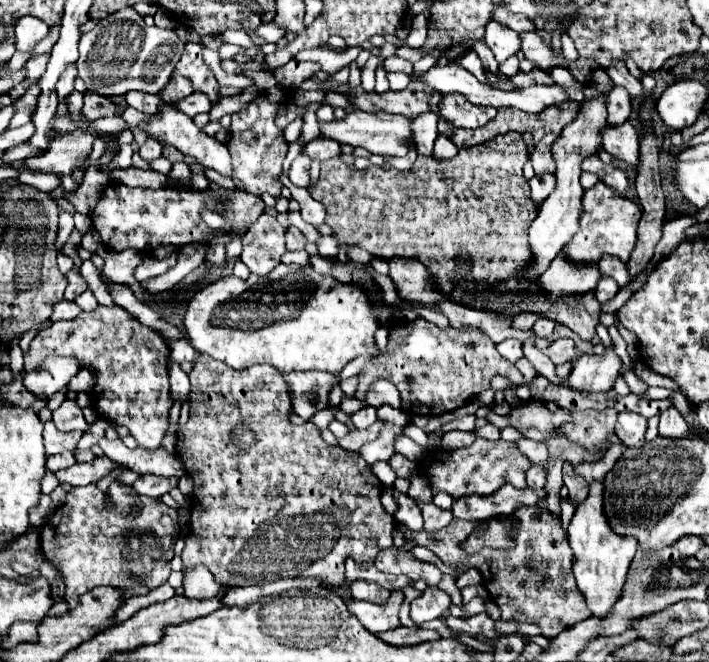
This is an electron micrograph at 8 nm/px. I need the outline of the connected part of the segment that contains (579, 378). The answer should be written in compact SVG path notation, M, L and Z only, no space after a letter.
M610 346L602 356L582 354L574 362L574 370L568 382L570 388L578 392L606 392L614 386L620 370L622 370L622 360L614 352L614 346Z

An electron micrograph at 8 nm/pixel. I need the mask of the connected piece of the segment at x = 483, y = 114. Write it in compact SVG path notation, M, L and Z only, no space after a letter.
M456 92L450 96L442 96L442 100L438 102L438 108L440 108L440 114L458 128L480 128L486 122L490 122L498 112L496 108L470 104L462 94L456 94Z

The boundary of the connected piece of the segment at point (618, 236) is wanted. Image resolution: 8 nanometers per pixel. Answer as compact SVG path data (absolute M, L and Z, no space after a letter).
M596 182L594 188L586 190L582 204L584 204L582 208L584 212L580 220L580 230L570 240L570 244L564 246L564 250L568 250L568 256L574 262L590 264L590 262L598 262L606 250L612 250L612 256L618 256L622 262L628 262L630 252L634 250L634 244L636 244L638 222L642 216L640 206L630 198L618 194L616 190L608 188L604 182Z

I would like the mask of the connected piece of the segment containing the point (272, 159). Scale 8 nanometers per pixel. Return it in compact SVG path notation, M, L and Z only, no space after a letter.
M274 88L264 92L264 96L256 96L252 102L248 102L244 110L232 114L232 138L226 144L232 156L232 168L234 168L232 180L240 190L246 190L256 196L268 192L270 196L278 198L282 190L278 176L282 174L282 162L288 152L288 142L284 140L282 130L274 124L282 100L284 94L278 88Z

